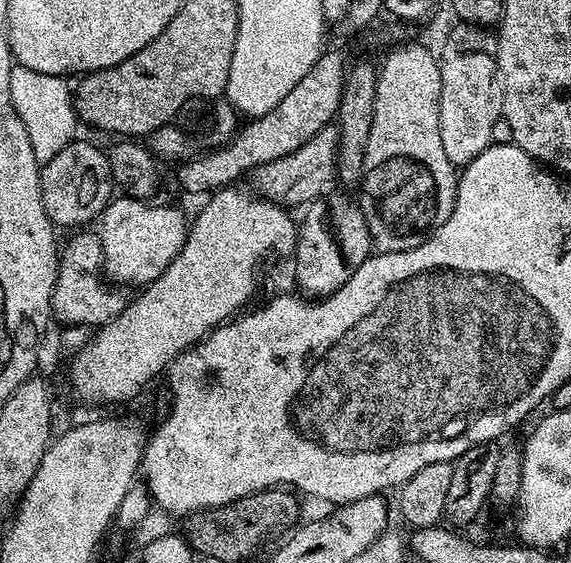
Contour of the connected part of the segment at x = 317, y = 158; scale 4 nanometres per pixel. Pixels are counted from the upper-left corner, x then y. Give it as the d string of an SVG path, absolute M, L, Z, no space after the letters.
M334 123L325 125L296 151L261 166L261 192L275 203L287 203L286 201L294 201L297 197L304 201L303 203L310 203L326 195L322 193L328 192L330 184L333 186L337 178L338 143L339 126Z

